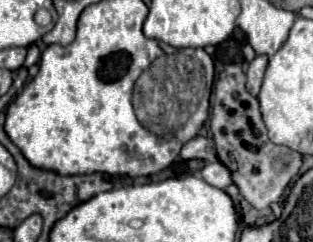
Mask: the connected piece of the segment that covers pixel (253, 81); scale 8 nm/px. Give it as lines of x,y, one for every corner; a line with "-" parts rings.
258,55
258,57
250,63
250,67
248,67
246,87
248,87
248,91
250,91
252,95
258,95
258,91
260,91
266,65
268,65
268,57
266,57
266,55

